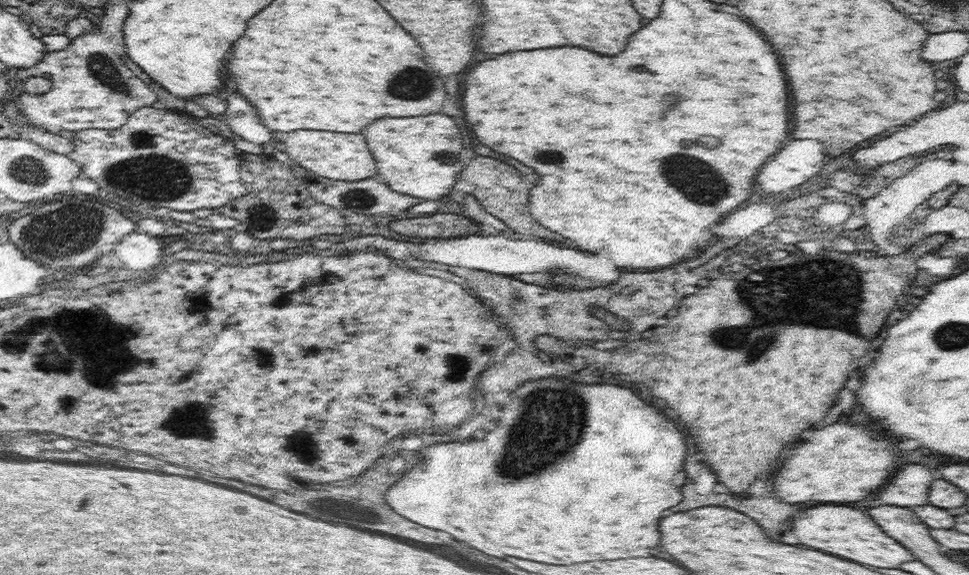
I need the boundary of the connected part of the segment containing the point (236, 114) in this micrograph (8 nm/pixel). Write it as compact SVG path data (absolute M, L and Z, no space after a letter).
M240 92L228 93L224 114L227 118L225 122L231 128L230 140L240 136L248 142L261 145L274 141L274 133L264 126L256 108Z

